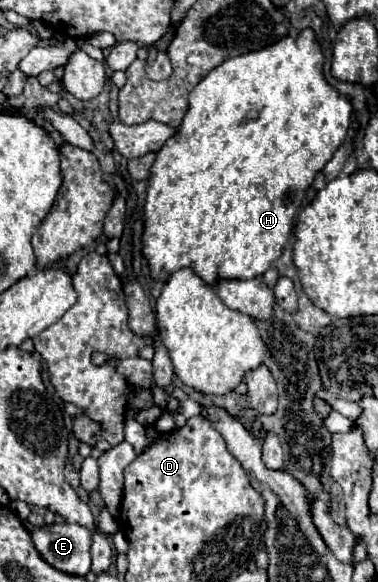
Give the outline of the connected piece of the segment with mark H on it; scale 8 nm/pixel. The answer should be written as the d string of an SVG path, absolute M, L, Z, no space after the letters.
M304 29L298 33L298 37L282 37L278 43L252 51L234 59L226 59L222 65L212 69L208 77L204 77L190 93L190 109L174 137L170 137L162 149L156 155L156 161L150 169L150 179L148 179L148 191L146 191L146 205L144 205L144 233L142 233L142 249L140 253L148 261L150 277L154 281L166 281L174 271L182 267L190 267L206 285L216 287L220 279L254 279L260 277L264 271L272 267L272 263L282 255L284 243L290 239L294 219L298 211L302 209L306 189L312 185L314 175L330 161L334 151L340 147L348 125L350 125L350 115L352 115L352 105L348 99L340 97L336 89L332 89L322 75L322 51L314 39L312 29Z

